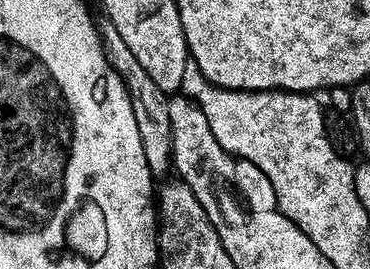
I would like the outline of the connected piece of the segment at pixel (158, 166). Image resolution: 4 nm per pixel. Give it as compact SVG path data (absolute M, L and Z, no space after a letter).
M100 20L98 26L99 35L103 38L103 49L107 52L111 67L125 83L129 103L133 103L133 119L136 120L137 131L140 132L146 162L152 176L159 177L167 169L169 171L171 167L172 127L169 124L168 94L163 93L161 87L157 87L157 83L153 83L153 79L149 79L149 71L145 71L145 67L141 67L141 62L134 57L133 51L129 51L125 39L121 39L121 34L117 31L117 27L113 27L111 21Z

